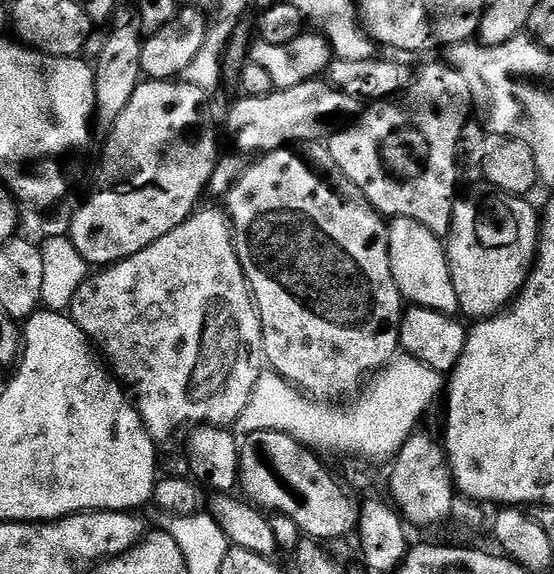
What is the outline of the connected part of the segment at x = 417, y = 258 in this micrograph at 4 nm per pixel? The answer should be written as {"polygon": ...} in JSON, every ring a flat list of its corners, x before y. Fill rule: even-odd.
{"polygon":[[394,218,388,226,388,251,394,284,398,284,405,303,447,315,459,311,458,292,454,292,454,280,448,271,448,252,441,235,430,232,430,228,418,224,418,220]]}

